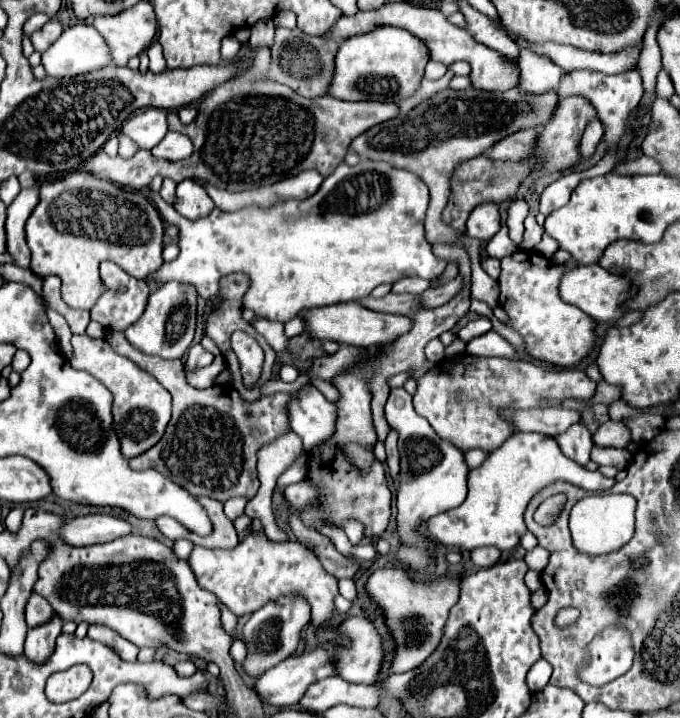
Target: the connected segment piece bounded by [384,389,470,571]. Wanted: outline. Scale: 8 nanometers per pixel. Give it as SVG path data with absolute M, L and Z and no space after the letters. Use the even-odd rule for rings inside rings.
M392 389L386 401L386 419L388 425L398 431L398 451L400 451L400 475L396 485L396 507L398 507L398 533L402 539L402 549L398 557L410 569L426 569L434 553L430 551L430 541L418 533L420 525L448 509L458 507L466 499L466 481L468 481L468 465L464 461L464 453L456 449L456 445L438 437L438 433L430 427L430 423L420 417L412 407L412 395L404 389Z

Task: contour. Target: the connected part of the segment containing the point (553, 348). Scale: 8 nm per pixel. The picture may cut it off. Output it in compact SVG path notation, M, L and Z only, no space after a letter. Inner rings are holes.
M518 249L502 259L502 275L498 279L500 307L508 315L508 325L524 339L528 355L560 367L576 365L594 345L592 317L558 297L558 281L568 265L572 265L572 261L566 265L556 265L536 251Z

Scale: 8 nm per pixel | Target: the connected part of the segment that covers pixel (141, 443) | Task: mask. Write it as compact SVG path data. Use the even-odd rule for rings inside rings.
M72 335L70 365L74 369L92 373L114 395L114 405L112 405L114 431L118 433L118 439L122 445L122 455L126 459L148 451L150 447L154 447L160 441L160 437L164 435L164 429L170 421L170 393L152 375L142 371L128 357L118 355L108 345L108 341L92 339L88 335Z

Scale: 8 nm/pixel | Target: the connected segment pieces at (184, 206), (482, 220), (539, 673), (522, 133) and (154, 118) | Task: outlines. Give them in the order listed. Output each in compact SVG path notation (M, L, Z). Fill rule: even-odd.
M184 179L182 183L178 183L174 209L182 217L188 217L188 219L206 217L212 211L212 207L214 207L214 203L208 197L208 193L204 191L204 187L194 183L192 179Z
M484 203L478 205L466 223L466 233L472 239L478 239L482 243L490 241L498 231L500 231L500 213L498 213L498 205L494 203Z
M538 659L536 665L528 671L528 687L530 687L530 691L544 689L548 685L550 675L552 675L552 665L546 659Z
M518 129L516 133L496 141L496 145L492 145L492 149L486 149L482 153L482 157L490 157L494 161L496 159L522 161L524 157L532 155L534 141L536 141L536 131L534 129Z
M143 109L133 114L124 125L122 131L137 141L139 148L151 150L166 135L166 113L162 109Z

